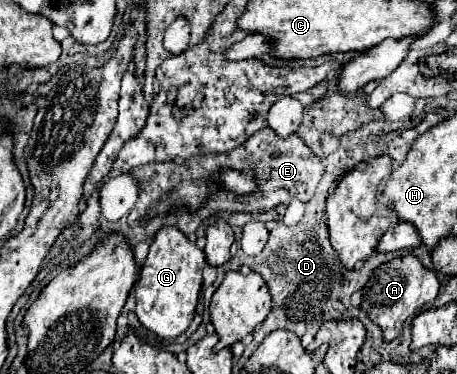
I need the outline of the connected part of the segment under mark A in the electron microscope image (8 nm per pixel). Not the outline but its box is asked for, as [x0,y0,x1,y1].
[360,254,440,342]

